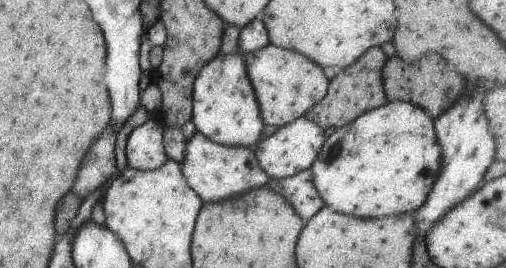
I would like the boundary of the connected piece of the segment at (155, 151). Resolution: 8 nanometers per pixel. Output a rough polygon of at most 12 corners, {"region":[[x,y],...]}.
{"region":[[154,113],[128,133],[126,165],[152,170],[166,159]]}

